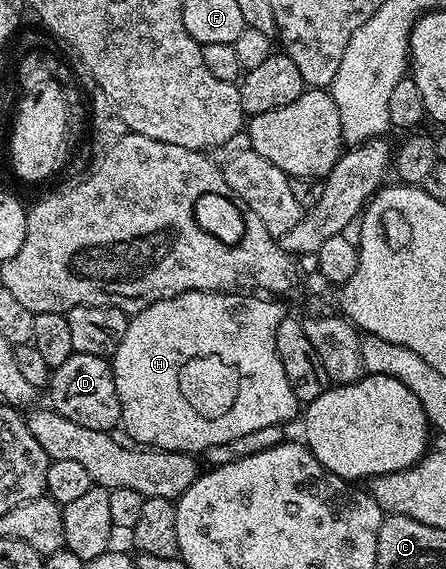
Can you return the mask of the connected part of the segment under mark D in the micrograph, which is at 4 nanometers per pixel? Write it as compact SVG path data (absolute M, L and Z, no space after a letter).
M73 352L67 359L67 363L63 363L58 369L52 370L47 393L51 395L52 403L50 402L50 404L54 411L73 421L73 423L105 432L110 432L120 424L121 404L118 401L118 392L115 391L113 366L104 357Z

